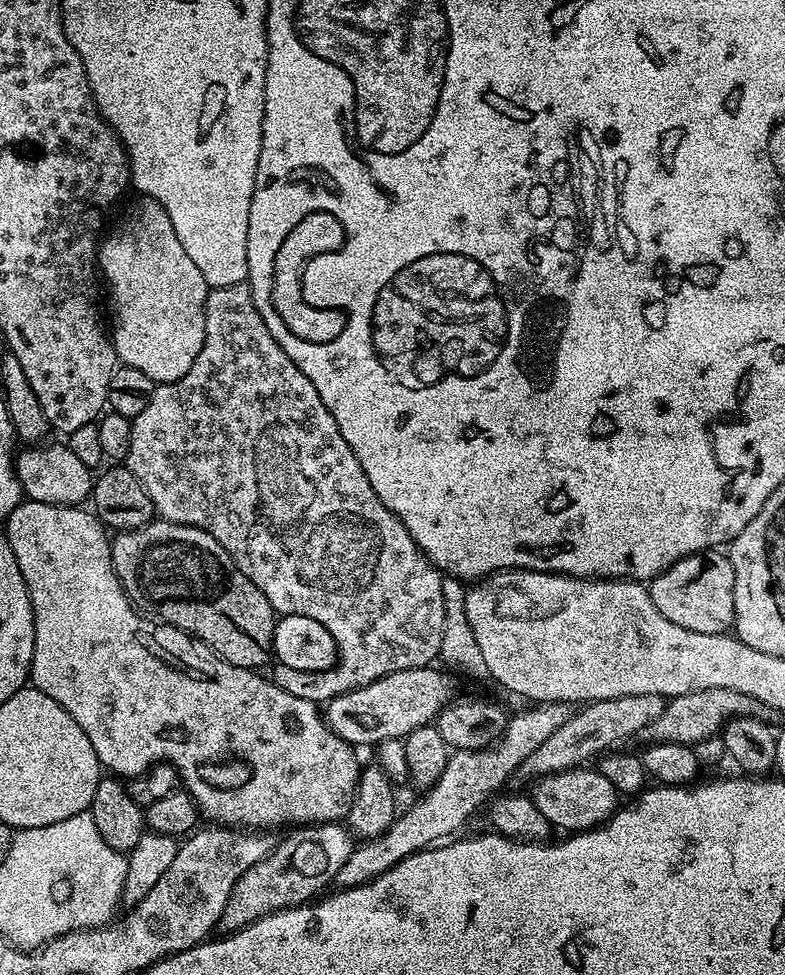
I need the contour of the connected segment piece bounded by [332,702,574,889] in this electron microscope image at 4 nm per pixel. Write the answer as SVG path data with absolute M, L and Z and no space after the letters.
M536 702L525 712L513 715L504 727L504 733L488 748L482 750L453 751L446 762L446 770L442 770L442 778L434 782L434 786L423 793L421 800L416 800L408 809L401 811L386 832L378 837L367 839L355 845L346 858L346 863L334 874L332 884L337 889L362 886L398 866L410 854L422 852L425 848L439 845L456 832L476 811L483 809L490 798L501 791L507 780L515 777L518 766L550 738L564 722L571 719L573 709L568 704L555 702Z

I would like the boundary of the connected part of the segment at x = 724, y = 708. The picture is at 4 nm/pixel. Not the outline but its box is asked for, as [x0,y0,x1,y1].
[638,688,754,746]

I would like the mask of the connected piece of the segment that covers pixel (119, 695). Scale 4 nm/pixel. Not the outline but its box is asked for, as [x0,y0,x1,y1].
[6,498,362,830]

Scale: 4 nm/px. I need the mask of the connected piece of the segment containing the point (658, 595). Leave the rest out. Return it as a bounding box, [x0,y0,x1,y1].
[647,550,736,634]

